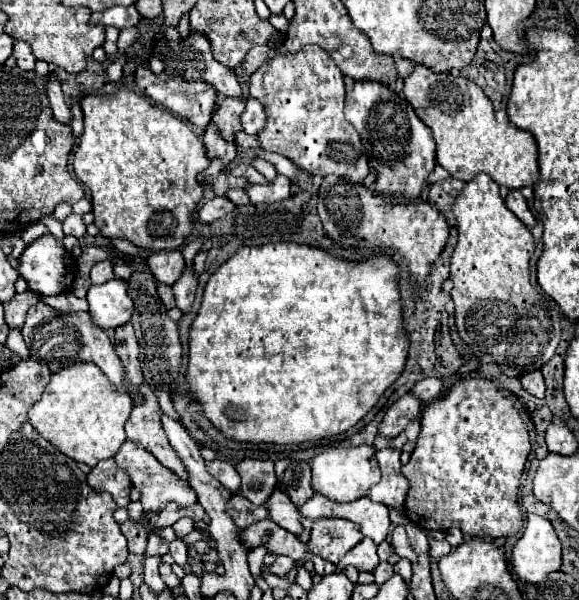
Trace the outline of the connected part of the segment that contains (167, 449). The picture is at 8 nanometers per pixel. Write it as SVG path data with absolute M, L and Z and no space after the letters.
M149 399L143 405L133 407L131 417L125 423L127 439L151 451L167 469L171 469L177 477L187 481L187 471L183 471L183 463L179 463L179 455L175 455L173 447L169 445L169 439L159 419L159 411L161 409L155 399Z

